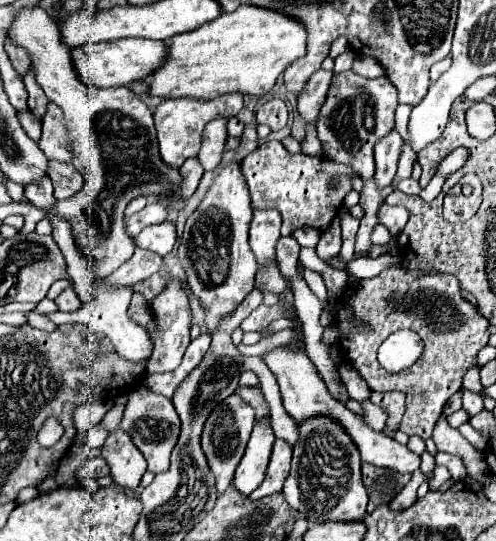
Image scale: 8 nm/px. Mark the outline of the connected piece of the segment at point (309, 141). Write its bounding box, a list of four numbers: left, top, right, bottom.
[301,123,321,155]

